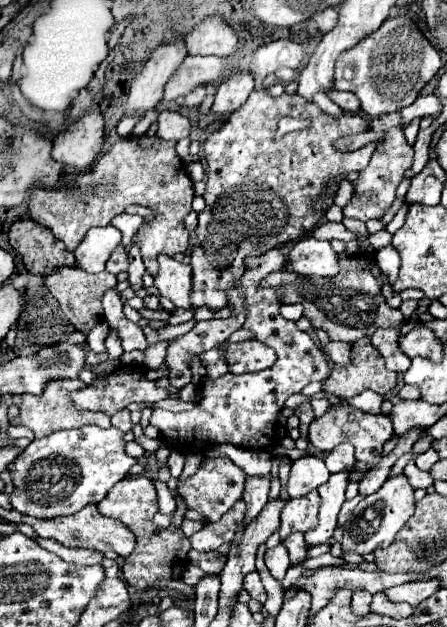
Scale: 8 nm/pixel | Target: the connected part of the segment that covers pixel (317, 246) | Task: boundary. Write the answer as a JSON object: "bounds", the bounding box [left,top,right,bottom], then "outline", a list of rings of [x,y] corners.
{"bounds":[288,237,340,277],"outline":[[[306,237],[294,245],[288,253],[288,269],[298,275],[318,275],[318,277],[334,277],[340,271],[340,257],[330,247],[330,241],[320,241],[314,237]]]}

